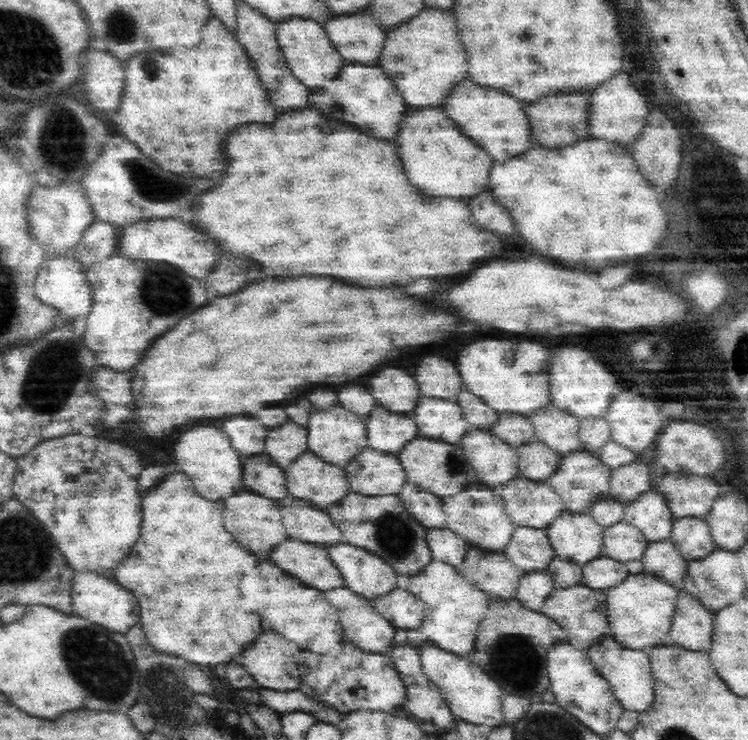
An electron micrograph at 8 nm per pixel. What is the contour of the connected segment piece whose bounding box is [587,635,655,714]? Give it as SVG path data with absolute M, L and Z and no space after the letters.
M612 635L604 637L601 643L595 644L587 651L600 676L608 681L613 695L620 701L624 710L642 714L651 709L655 699L655 682L647 653L622 648L612 639Z

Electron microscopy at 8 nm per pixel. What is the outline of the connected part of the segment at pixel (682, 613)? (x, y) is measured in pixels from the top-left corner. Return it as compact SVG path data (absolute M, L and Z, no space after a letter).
M678 591L674 611L671 643L690 650L707 651L712 642L714 618L700 600L688 591Z

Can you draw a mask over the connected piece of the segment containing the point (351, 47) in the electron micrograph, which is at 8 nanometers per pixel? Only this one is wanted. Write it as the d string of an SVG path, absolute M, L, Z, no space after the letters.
M362 9L353 14L343 14L325 25L337 49L348 62L375 65L382 60L383 50L393 29L375 12Z

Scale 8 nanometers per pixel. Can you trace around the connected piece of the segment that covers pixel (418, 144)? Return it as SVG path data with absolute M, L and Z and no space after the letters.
M439 105L412 106L401 124L402 132L397 136L397 141L402 144L401 152L408 168L412 182L418 184L421 190L432 194L446 194L446 196L472 197L479 192L490 188L491 174L498 160L484 148L473 136L464 133L464 127Z

